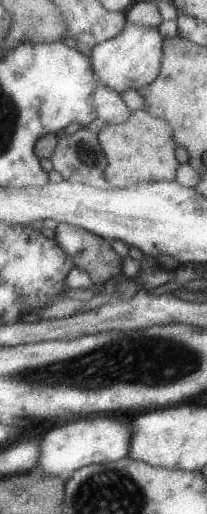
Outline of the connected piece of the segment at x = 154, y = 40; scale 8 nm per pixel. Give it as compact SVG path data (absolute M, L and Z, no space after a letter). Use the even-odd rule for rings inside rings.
M127 21L119 35L97 43L90 48L87 56L96 79L105 87L123 93L149 85L157 77L163 55L163 40L156 27L139 27Z

